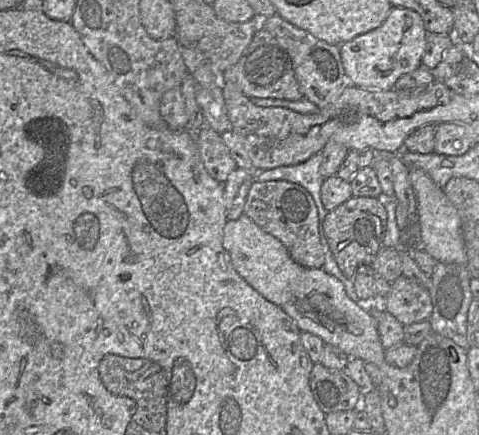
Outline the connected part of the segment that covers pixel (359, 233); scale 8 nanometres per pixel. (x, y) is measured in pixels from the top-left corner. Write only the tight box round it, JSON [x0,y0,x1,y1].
[322,196,386,280]

